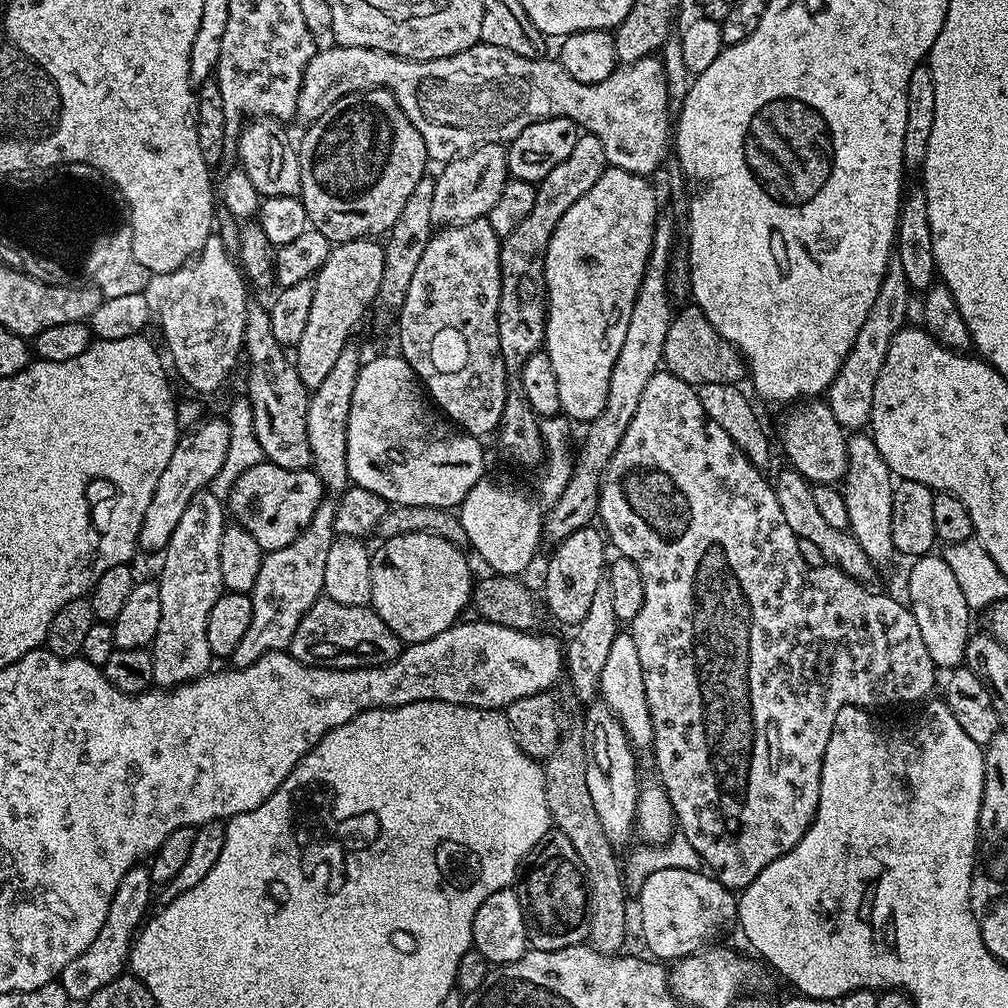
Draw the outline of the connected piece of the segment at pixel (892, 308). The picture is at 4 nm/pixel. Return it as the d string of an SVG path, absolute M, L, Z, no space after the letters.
M893 258L888 261L888 269L882 278L882 290L878 290L878 298L874 298L874 306L870 306L870 314L866 314L866 322L862 322L858 338L854 338L852 353L842 362L826 393L826 402L830 410L834 410L834 418L838 418L846 430L864 430L869 427L874 406L874 382L878 382L878 374L882 374L882 362L886 362L890 342L905 327L908 296L910 289L902 270L902 262Z

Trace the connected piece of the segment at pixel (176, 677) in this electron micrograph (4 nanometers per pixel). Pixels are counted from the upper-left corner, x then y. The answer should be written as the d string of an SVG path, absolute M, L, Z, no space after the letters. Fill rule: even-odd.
M205 490L190 498L190 506L182 514L174 534L170 534L168 547L162 553L164 565L160 568L158 583L162 594L162 619L158 622L158 634L150 645L154 662L153 681L167 690L177 685L188 685L191 680L207 676L213 667L214 657L210 642L206 642L206 622L214 602L225 591L222 582L222 565L218 549L222 546L222 534L226 527L226 504Z

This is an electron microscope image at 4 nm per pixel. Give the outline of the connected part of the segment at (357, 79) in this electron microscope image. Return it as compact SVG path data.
M483 42L470 46L453 56L434 58L433 60L403 60L382 50L370 50L362 46L321 47L304 71L303 84L300 87L295 119L311 122L322 118L338 98L349 96L355 92L364 92L367 88L385 88L392 92L402 106L406 118L414 122L418 134L422 134L422 142L426 142L429 161L447 162L473 152L483 144L504 144L526 126L546 118L565 116L570 118L587 135L596 136L606 150L609 165L622 170L630 170L630 174L651 177L656 167L665 163L670 152L670 109L668 106L668 83L664 73L664 61L656 56L647 56L631 66L617 67L602 82L587 84L578 82L578 78L570 78L560 65L559 59L541 58L531 60L522 58L510 50L502 50L498 46L490 46Z

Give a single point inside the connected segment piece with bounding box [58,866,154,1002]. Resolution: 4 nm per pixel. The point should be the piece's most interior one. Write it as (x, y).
(108, 957)

